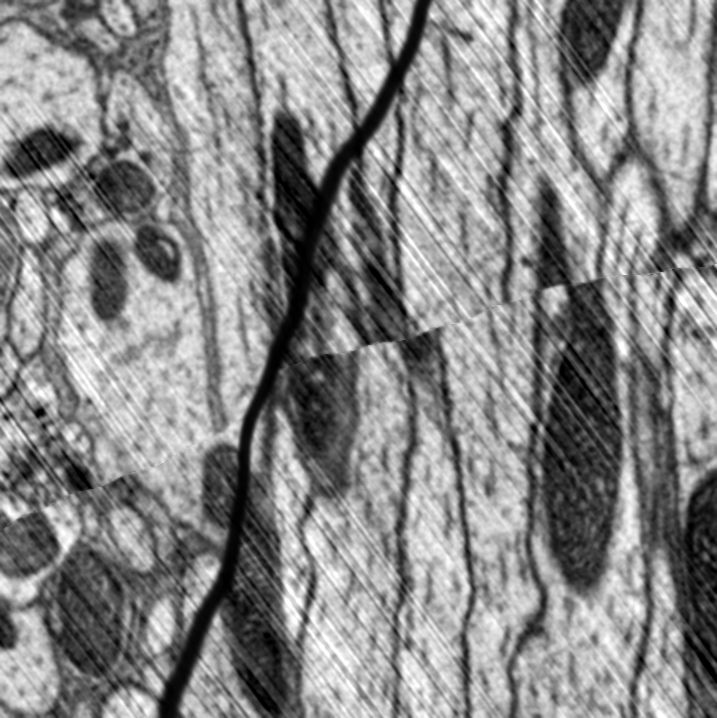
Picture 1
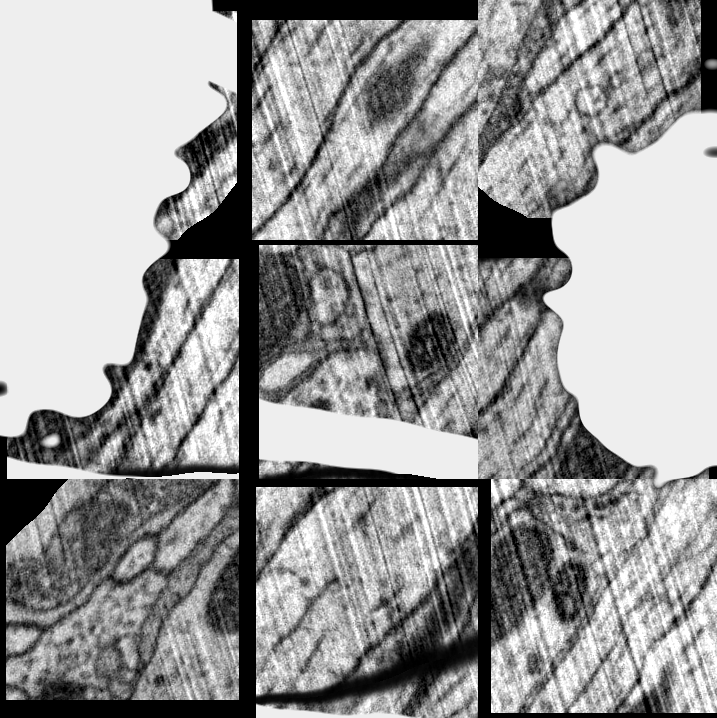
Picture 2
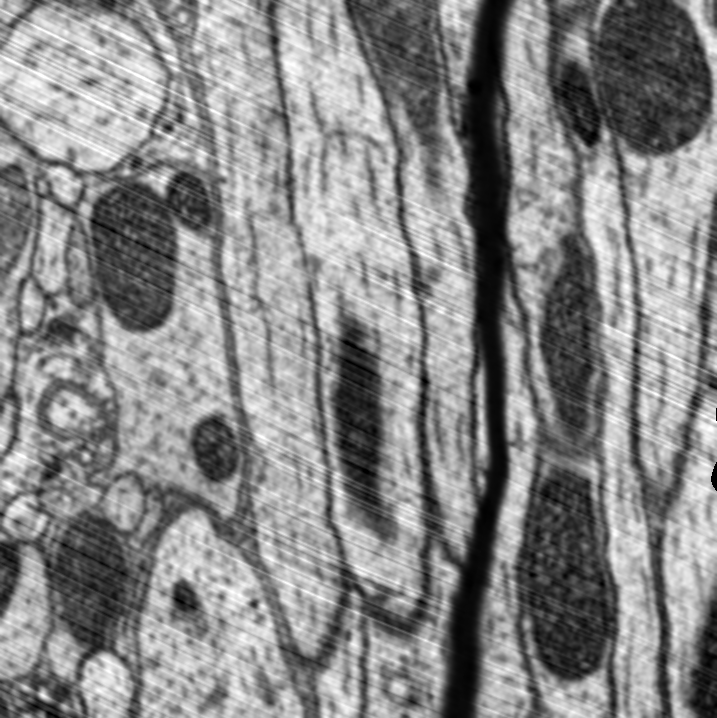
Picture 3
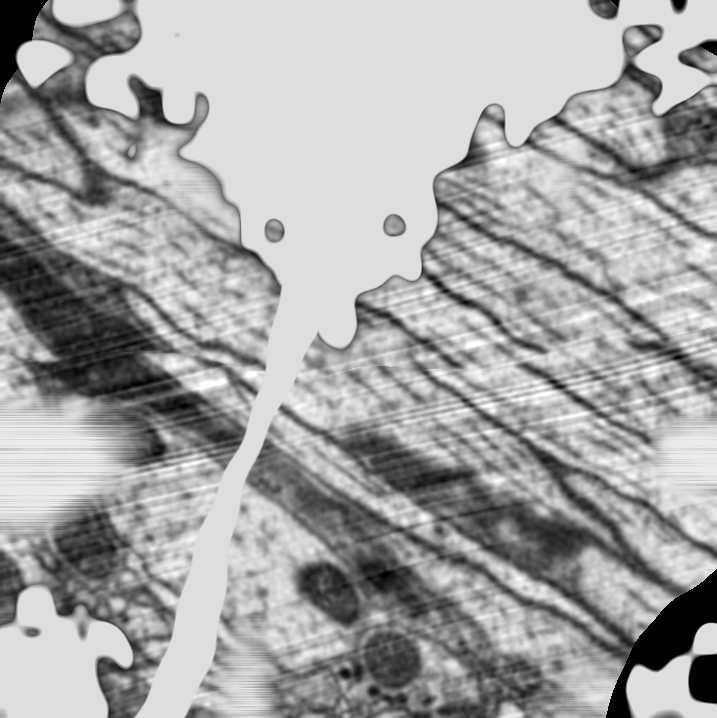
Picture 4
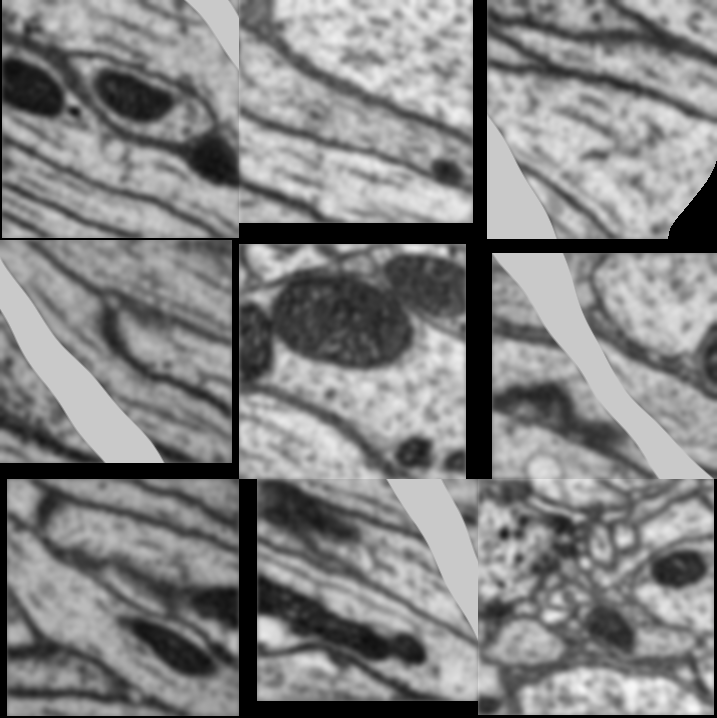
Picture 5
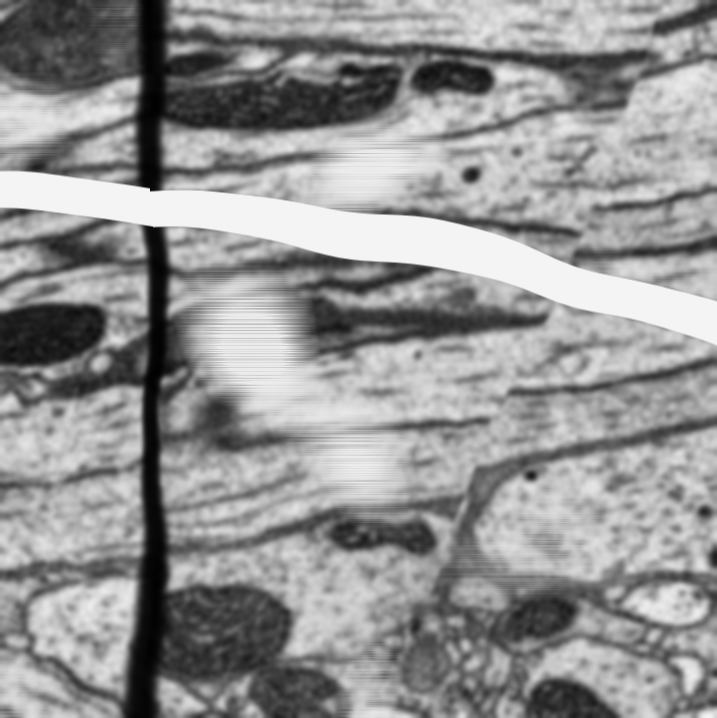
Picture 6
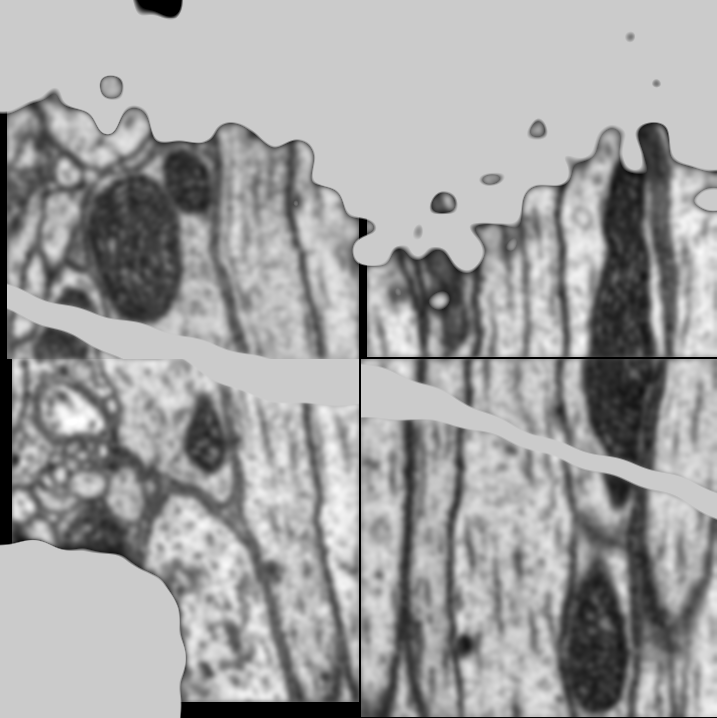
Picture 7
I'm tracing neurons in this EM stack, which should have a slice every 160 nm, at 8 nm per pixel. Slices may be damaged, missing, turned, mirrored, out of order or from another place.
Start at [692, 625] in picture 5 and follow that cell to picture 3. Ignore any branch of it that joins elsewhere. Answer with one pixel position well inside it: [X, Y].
[1, 597]

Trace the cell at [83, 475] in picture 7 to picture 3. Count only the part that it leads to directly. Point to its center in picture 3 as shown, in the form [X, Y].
[151, 237]

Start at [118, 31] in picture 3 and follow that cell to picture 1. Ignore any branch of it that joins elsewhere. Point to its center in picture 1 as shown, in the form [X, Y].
[8, 109]

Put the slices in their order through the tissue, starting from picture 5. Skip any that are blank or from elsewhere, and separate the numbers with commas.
5, 6, 7, 3, 2, 1, 4

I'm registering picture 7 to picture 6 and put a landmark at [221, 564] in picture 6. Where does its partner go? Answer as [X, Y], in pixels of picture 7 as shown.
[201, 244]

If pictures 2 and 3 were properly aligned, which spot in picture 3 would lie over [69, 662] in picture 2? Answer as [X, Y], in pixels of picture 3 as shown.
[36, 439]

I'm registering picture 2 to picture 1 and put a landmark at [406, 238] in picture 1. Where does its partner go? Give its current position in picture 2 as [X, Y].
[283, 568]

